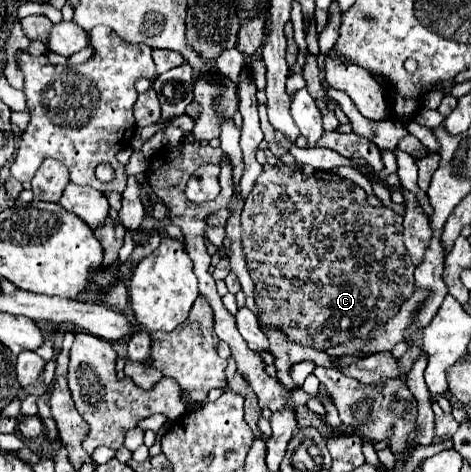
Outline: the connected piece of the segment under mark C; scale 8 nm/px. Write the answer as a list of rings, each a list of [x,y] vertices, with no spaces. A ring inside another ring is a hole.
[[[275,165],[271,169],[265,169],[257,177],[257,181],[255,181],[247,201],[245,201],[245,209],[241,213],[241,225],[243,225],[243,247],[245,247],[247,265],[249,265],[251,277],[253,277],[255,287],[257,287],[255,299],[257,299],[257,305],[265,313],[263,321],[269,323],[269,325],[281,327],[285,331],[285,335],[289,337],[289,341],[297,341],[299,345],[305,345],[305,347],[311,347],[311,349],[317,349],[317,351],[325,351],[325,349],[335,347],[335,345],[339,345],[339,343],[343,343],[351,337],[367,337],[371,329],[385,325],[391,317],[395,317],[399,313],[399,307],[415,291],[415,281],[413,281],[415,265],[413,265],[413,261],[409,261],[409,253],[407,253],[405,243],[403,243],[403,217],[397,215],[389,207],[371,207],[367,203],[365,189],[355,185],[349,179],[343,179],[339,183],[327,181],[327,179],[321,181],[319,177],[303,175],[297,165],[293,165],[293,167]]]

